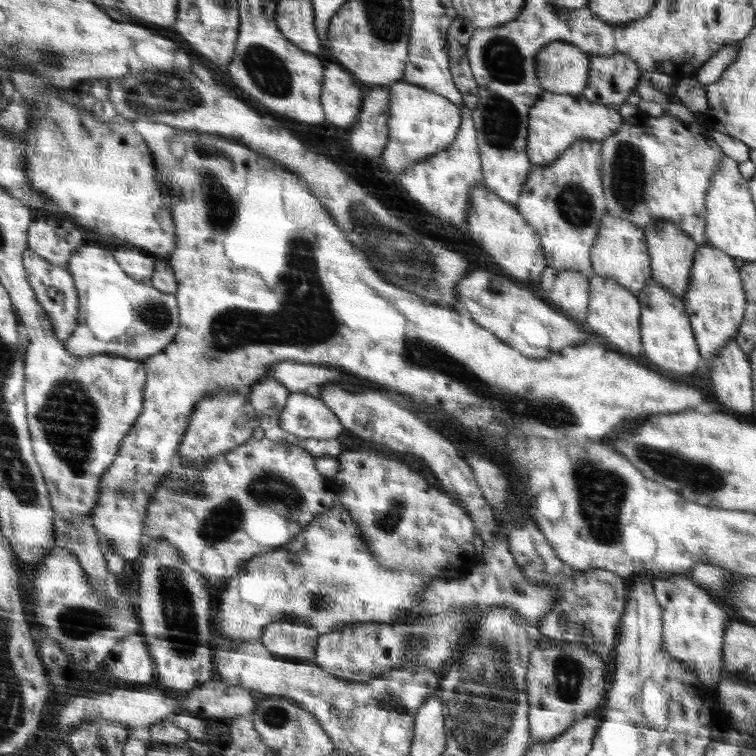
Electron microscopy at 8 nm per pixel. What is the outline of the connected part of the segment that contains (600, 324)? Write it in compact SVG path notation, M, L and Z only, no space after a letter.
M596 274L589 280L589 294L585 320L590 330L600 336L610 348L628 356L640 356L644 345L641 341L641 301L638 297L618 281Z

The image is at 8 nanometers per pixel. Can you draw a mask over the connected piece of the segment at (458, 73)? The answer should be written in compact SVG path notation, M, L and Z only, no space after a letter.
M458 16L448 29L449 70L454 84L464 97L465 106L476 109L480 102L480 89L469 64L469 43L475 28L464 16Z

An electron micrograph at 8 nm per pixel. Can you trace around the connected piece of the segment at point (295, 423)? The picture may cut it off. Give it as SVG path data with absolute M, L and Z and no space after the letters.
M306 393L290 394L280 426L304 439L336 439L345 432L333 410L322 400Z

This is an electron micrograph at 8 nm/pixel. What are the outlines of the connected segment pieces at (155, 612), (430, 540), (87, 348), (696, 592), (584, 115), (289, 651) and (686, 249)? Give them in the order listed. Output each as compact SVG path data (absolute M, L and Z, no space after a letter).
M152 540L147 545L140 574L141 630L146 640L150 640L150 652L157 662L158 682L169 694L184 697L216 678L210 650L210 594L204 588L202 575L182 560L182 554L172 544Z
M376 450L344 451L338 456L340 468L332 478L341 486L338 499L344 502L352 513L353 520L361 526L362 540L366 542L366 547L378 556L386 568L416 569L433 578L462 576L462 572L471 568L476 559L476 526L469 513L444 490L436 489L430 484L422 473L385 455L386 451L383 454L378 454Z
M84 244L72 253L70 269L81 293L81 322L78 323L76 334L66 341L66 348L74 355L92 356L109 353L141 361L160 354L177 338L177 332L181 328L177 296L162 292L161 289L154 288L154 285L130 276L118 262L114 252L106 250L100 244Z
M667 574L654 581L657 600L661 603L664 613L665 650L670 656L686 662L700 678L703 687L716 687L724 673L725 632L732 623L734 615L726 604L722 604L707 589L703 589L689 575Z
M552 92L542 94L530 108L528 116L526 152L532 166L548 166L582 139L600 141L608 139L616 134L618 127L625 120L618 111L612 109L611 105L594 103L583 94L560 96Z
M282 618L264 628L261 635L262 644L281 658L297 660L312 658L318 638L318 631L303 619Z
M664 219L648 223L644 229L649 239L649 257L653 262L654 280L675 295L684 297L691 282L694 259L698 251L697 241L685 229Z

